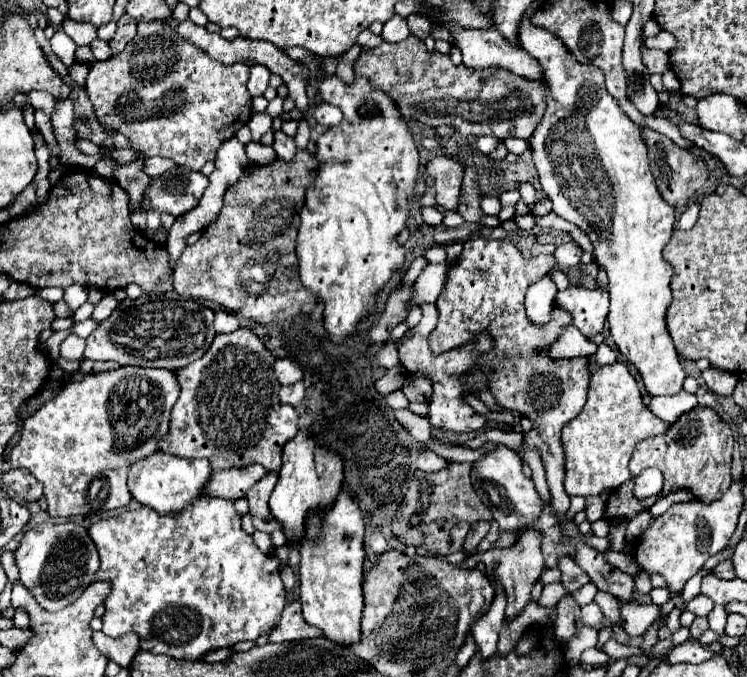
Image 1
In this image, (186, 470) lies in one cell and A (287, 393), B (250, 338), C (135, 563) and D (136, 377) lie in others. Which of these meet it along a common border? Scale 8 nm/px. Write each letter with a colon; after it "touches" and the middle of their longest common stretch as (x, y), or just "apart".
A: apart
B: touches (189, 458)
C: touches (173, 514)
D: touches (131, 466)

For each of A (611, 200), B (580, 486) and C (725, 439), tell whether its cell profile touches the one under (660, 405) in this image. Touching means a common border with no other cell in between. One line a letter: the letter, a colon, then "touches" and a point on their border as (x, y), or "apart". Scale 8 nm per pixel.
A: touches (668, 394)
B: touches (657, 416)
C: touches (683, 413)

